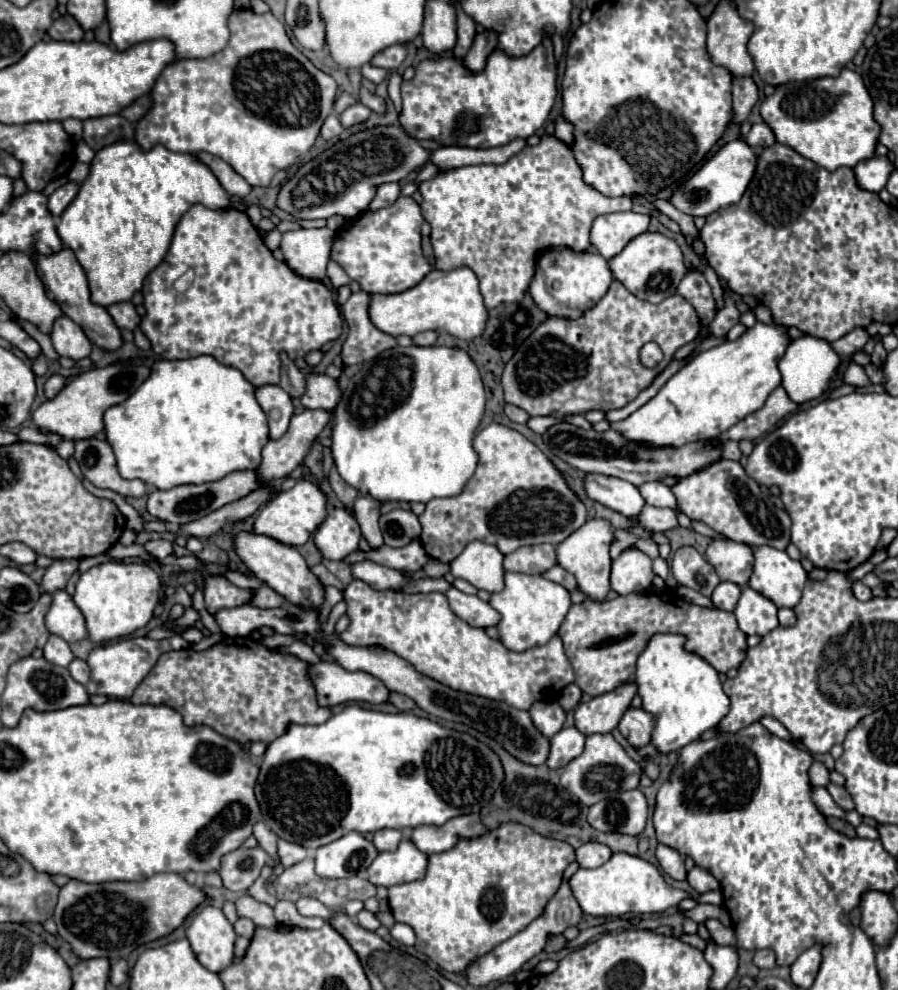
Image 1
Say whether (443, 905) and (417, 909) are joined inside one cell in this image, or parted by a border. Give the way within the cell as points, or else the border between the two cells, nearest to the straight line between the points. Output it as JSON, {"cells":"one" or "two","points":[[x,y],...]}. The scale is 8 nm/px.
{"cells":"one","points":[[430,901]]}

